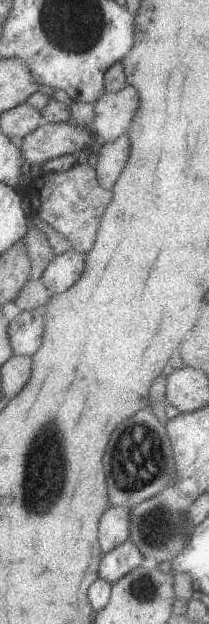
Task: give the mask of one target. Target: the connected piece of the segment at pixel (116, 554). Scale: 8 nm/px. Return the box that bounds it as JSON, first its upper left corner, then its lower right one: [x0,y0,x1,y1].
[100,540,148,585]

